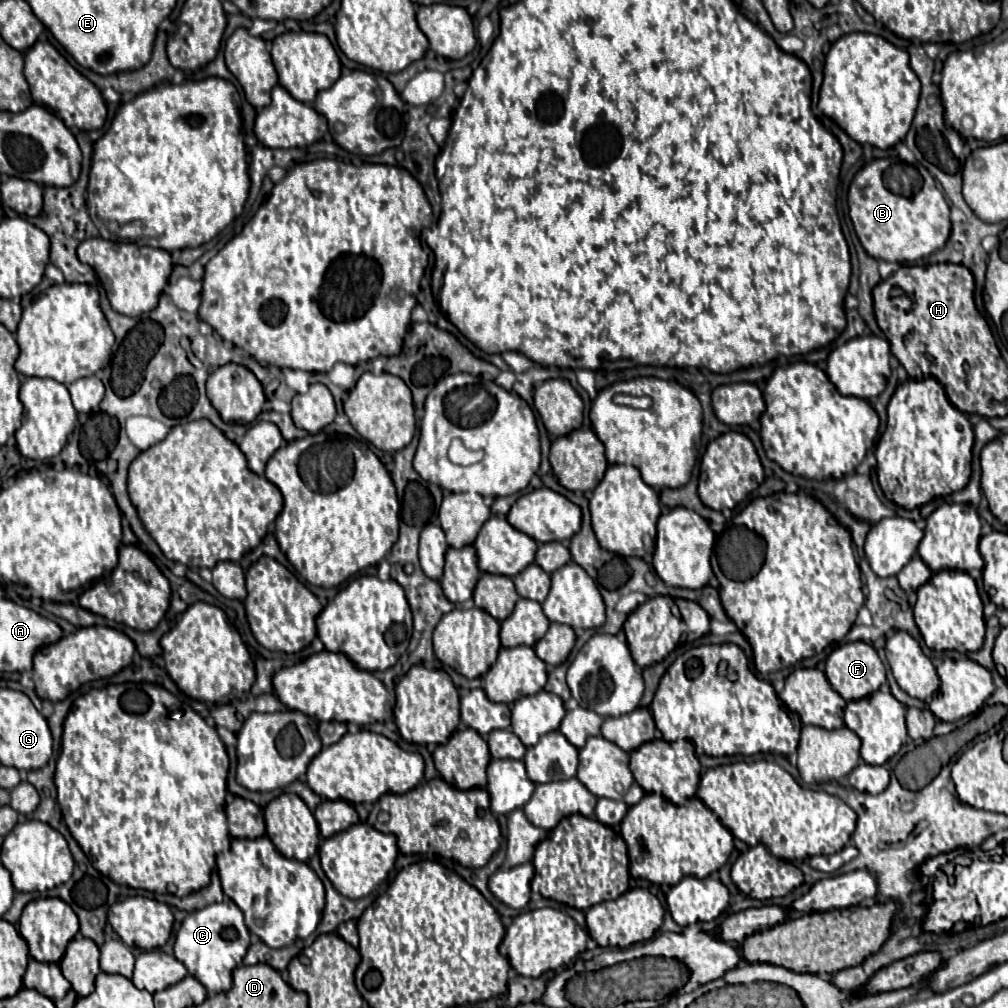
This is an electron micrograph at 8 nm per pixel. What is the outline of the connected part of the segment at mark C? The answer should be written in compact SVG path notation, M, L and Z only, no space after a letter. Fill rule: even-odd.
M224 899L222 903L210 903L188 913L176 933L174 955L186 965L192 977L204 983L210 993L220 993L232 987L232 971L242 963L248 945L250 931L244 925L242 911L236 907L236 903L232 903L232 899Z

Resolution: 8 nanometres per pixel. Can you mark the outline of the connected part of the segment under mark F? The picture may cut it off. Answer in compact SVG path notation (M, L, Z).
M852 641L852 643L844 643L836 651L832 651L832 655L826 659L826 677L842 699L852 701L852 699L862 699L862 697L878 691L886 683L886 669L884 669L884 663L880 661L876 649L870 643Z

